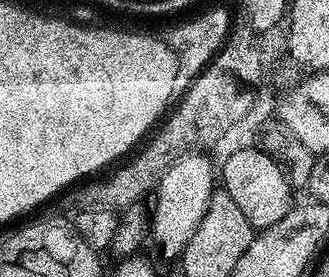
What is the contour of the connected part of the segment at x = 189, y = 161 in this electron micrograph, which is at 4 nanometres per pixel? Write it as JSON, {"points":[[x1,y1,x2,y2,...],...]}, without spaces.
{"points":[[205,152,183,156,157,184,155,197,152,199,153,206,151,205,151,242,161,249,165,258,180,259,185,245,191,240,191,236,195,236,195,228,199,228,199,220,203,220,203,212,207,212,209,198,215,189,215,166,209,163,209,157]]}

